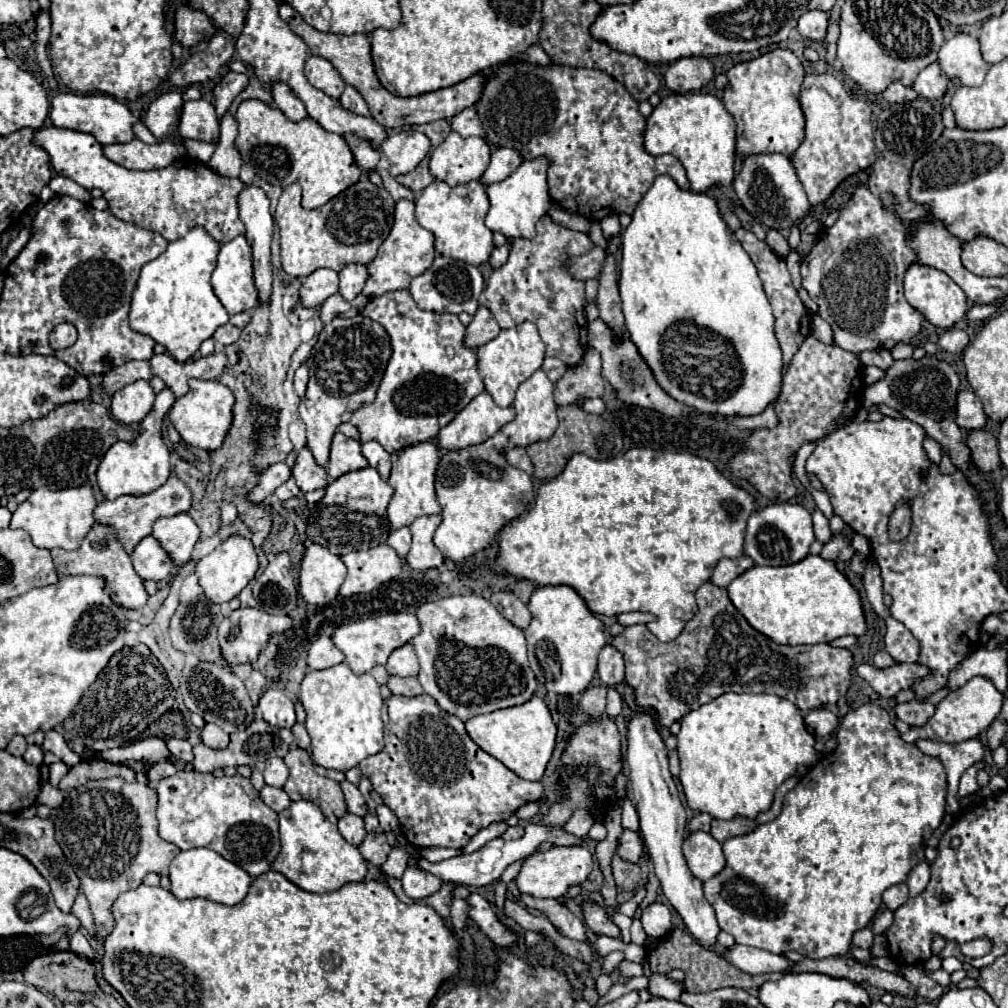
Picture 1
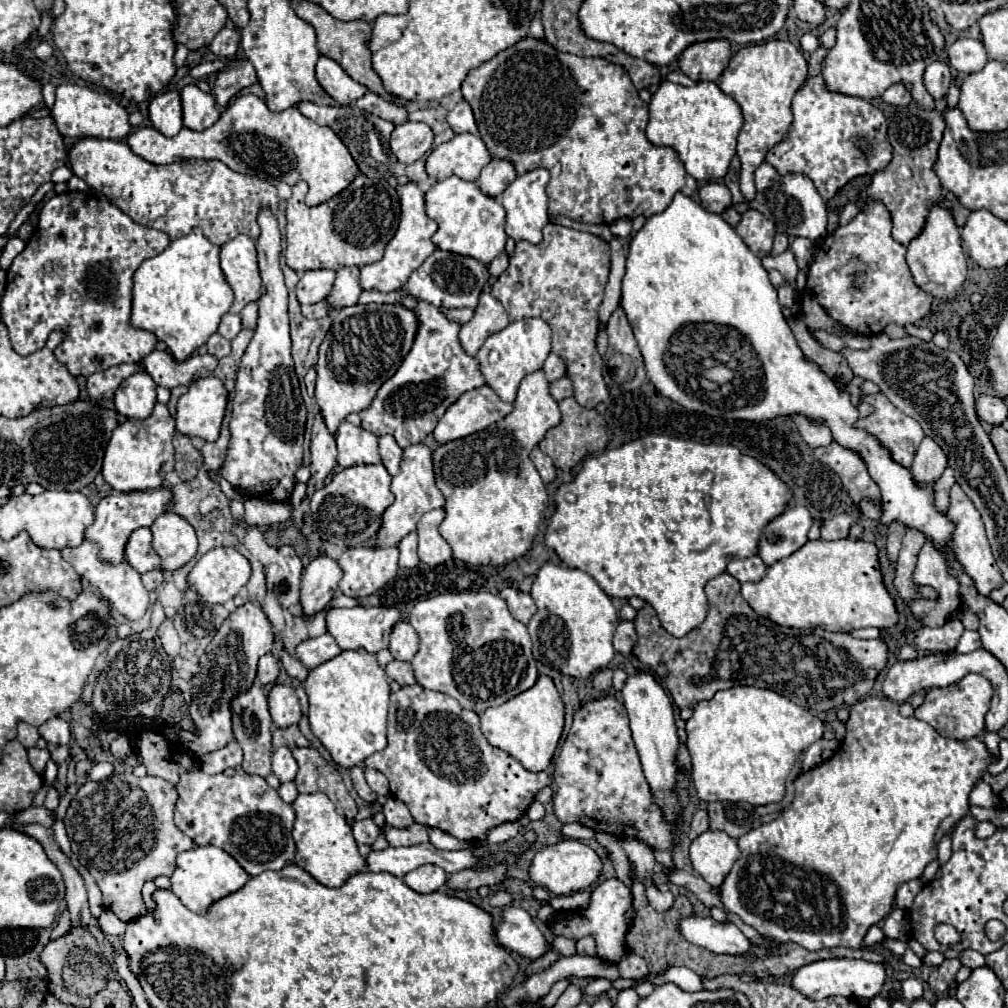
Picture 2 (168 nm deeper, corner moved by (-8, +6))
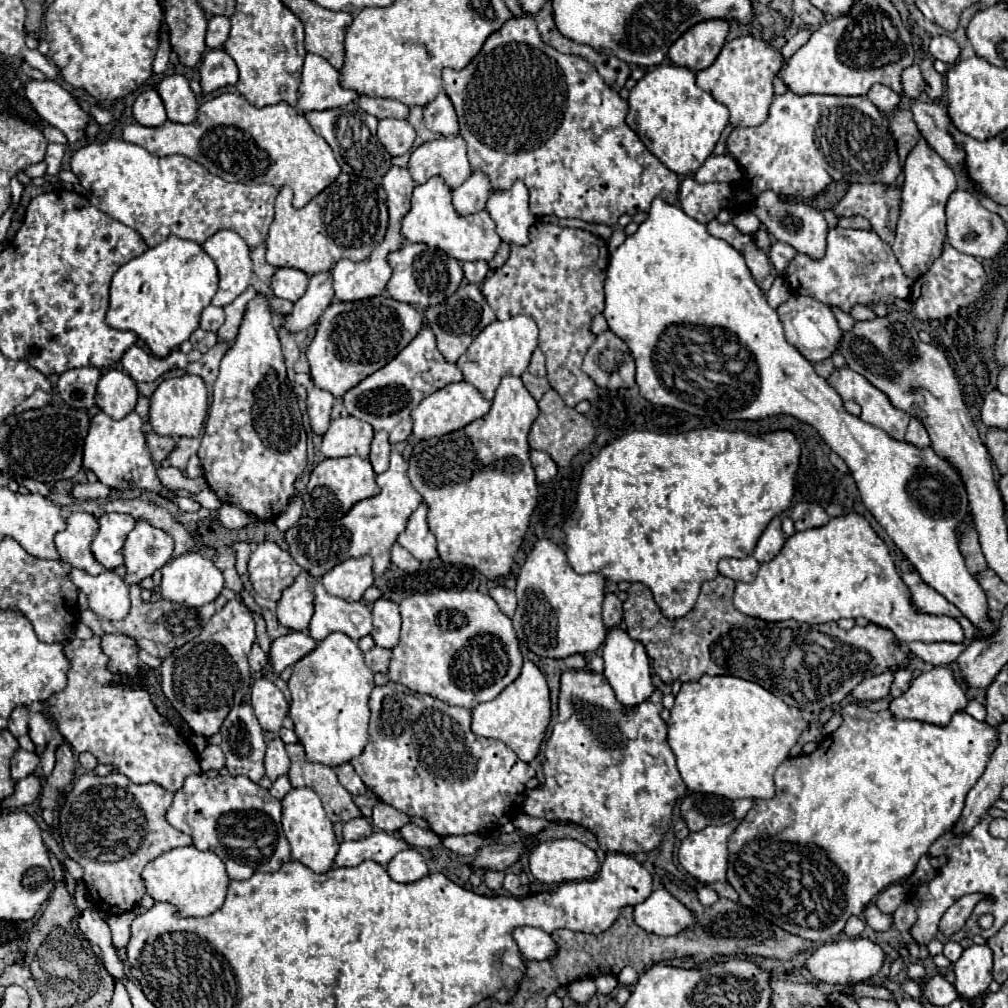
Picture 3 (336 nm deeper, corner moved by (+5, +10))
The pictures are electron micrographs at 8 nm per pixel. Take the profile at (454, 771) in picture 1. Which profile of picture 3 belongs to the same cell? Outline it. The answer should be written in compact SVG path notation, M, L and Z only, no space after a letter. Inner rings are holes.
M387 682L375 686L369 698L369 742L365 750L351 760L355 772L375 796L405 812L407 816L423 818L439 836L451 834L481 834L511 822L523 812L525 784L535 776L535 770L517 758L517 754L501 740L483 738L471 732L471 710L445 704L433 696L413 692L401 684Z

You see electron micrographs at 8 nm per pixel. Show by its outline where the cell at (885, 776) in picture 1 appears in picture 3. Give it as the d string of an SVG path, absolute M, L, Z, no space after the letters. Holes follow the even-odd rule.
M847 704L843 706L843 724L829 734L815 752L801 754L801 756L789 756L781 762L781 766L775 772L775 798L771 800L755 800L753 808L747 812L747 816L739 822L735 832L729 836L729 868L727 868L727 882L739 892L741 904L759 912L769 922L777 924L779 928L801 936L811 942L827 942L835 940L847 922L849 916L861 916L865 906L881 892L885 886L899 882L903 878L909 878L915 870L915 864L923 854L927 854L929 846L949 830L957 818L961 816L965 794L969 788L977 782L977 778L983 774L993 750L999 744L999 730L995 726L989 726L987 722L979 722L973 716L969 716L965 710L959 710L953 714L949 726L937 726L929 722L919 720L893 720L889 710L883 712L871 712L869 708L861 704Z

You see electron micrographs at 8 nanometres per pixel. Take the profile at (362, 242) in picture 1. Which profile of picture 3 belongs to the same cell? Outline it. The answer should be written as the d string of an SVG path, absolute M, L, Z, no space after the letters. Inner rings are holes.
M339 174L337 180L327 186L319 196L315 196L307 206L303 208L293 208L291 206L291 188L283 186L279 190L279 196L275 200L275 218L269 228L267 236L267 262L275 268L297 268L305 272L307 276L319 274L319 272L329 272L341 258L349 260L365 260L385 238L389 216L387 216L387 206L385 206L385 192L367 178L359 178L355 174Z

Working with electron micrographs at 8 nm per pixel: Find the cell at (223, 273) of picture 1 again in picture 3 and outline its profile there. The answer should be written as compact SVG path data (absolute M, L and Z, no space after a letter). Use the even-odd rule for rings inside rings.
M219 230L203 244L203 250L213 258L219 270L219 290L215 292L211 304L227 306L251 284L253 264L249 256L249 246L233 230Z

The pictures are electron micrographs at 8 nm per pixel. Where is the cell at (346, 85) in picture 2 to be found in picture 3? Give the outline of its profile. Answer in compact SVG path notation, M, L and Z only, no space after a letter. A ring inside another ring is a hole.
M307 53L303 64L303 82L295 110L307 114L313 110L331 110L355 102L359 94L339 84L339 72L321 56Z

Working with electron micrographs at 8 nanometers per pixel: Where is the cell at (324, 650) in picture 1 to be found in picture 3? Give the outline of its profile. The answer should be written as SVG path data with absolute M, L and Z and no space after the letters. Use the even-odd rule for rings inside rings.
M289 632L285 636L279 636L271 642L269 658L271 666L277 674L283 672L283 668L293 666L297 660L301 660L305 654L309 654L315 648L315 640L305 632Z

